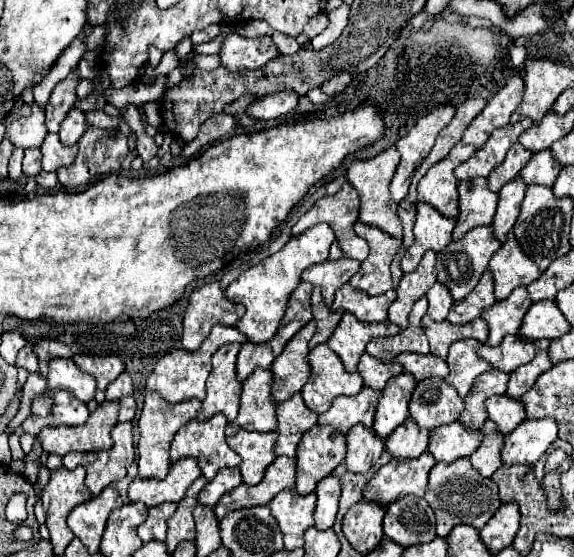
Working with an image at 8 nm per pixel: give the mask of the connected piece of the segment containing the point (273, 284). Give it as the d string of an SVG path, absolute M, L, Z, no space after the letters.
M317 224L313 228L309 228L307 232L299 234L297 238L293 236L285 248L281 248L279 252L275 252L273 256L261 260L259 264L255 264L253 268L245 270L235 282L231 282L225 290L225 296L231 302L243 304L245 306L245 314L243 318L237 322L237 330L243 332L243 336L253 342L253 344L261 344L273 338L273 334L277 332L277 326L283 318L283 312L287 308L287 300L289 294L297 288L297 284L301 282L301 272L313 264L321 264L327 260L329 254L329 246L333 244L335 236L333 230L327 224Z

